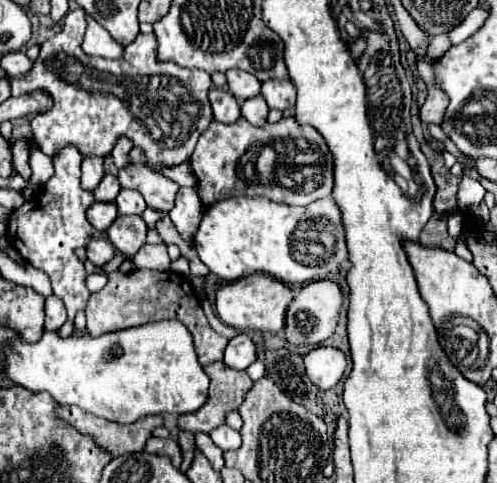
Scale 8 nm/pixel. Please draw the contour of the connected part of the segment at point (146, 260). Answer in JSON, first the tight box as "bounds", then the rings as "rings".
{"bounds":[133,243,171,271],"rings":[[[161,243],[161,245],[143,245],[133,257],[133,263],[137,269],[168,271],[171,260],[165,249],[165,243]]]}

